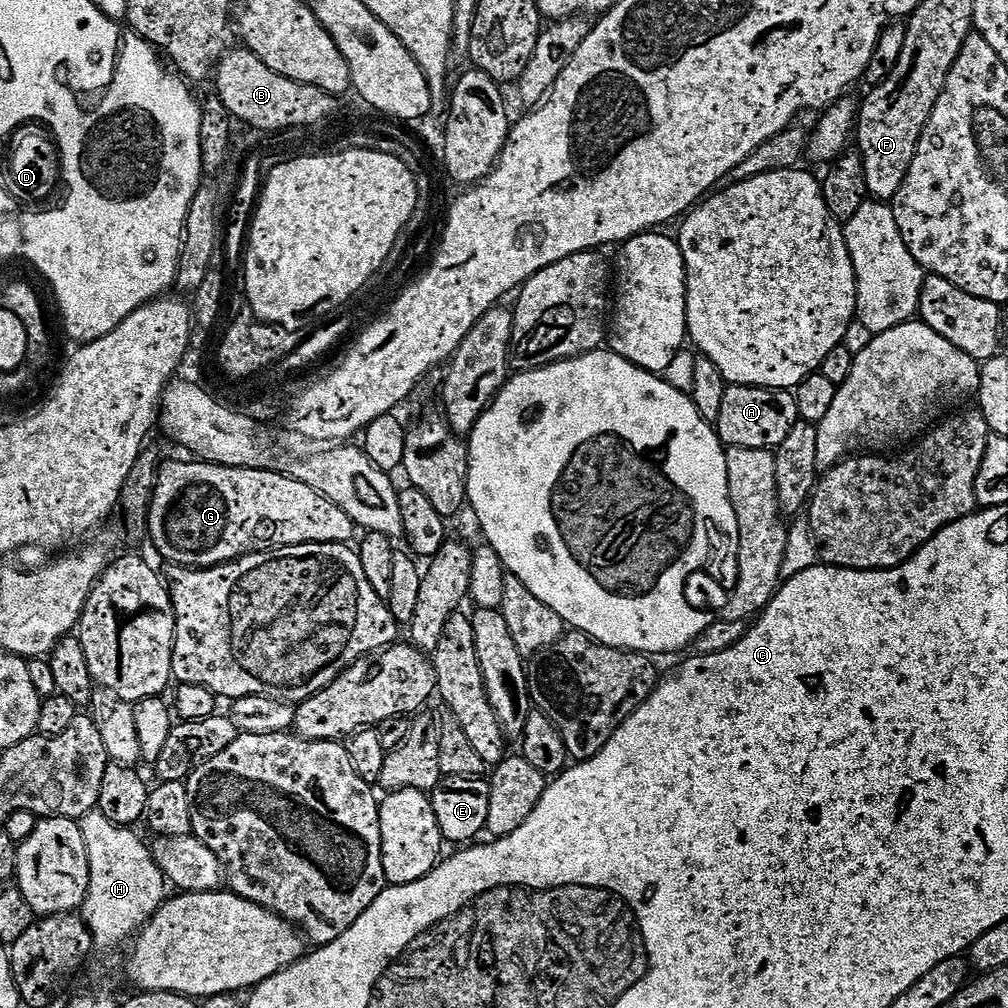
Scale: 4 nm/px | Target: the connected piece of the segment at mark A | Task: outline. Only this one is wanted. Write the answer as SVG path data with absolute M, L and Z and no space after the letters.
M728 386L724 389L722 406L714 421L716 435L725 445L734 448L766 448L775 450L798 422L791 391L775 388Z

